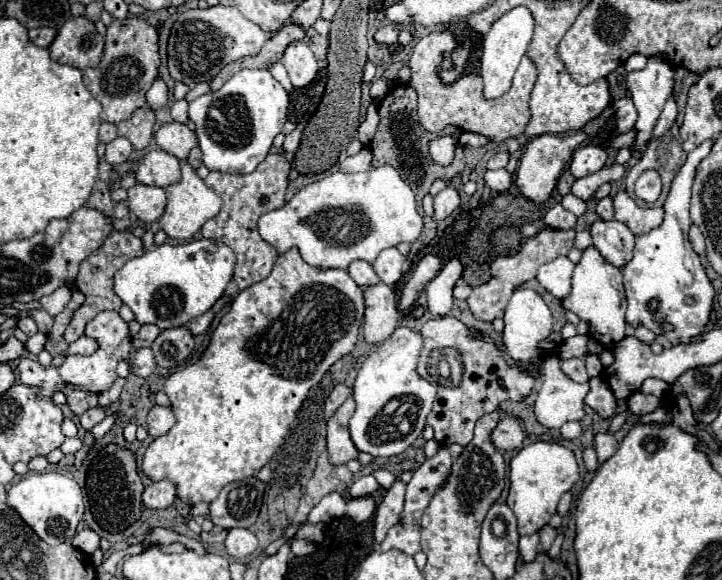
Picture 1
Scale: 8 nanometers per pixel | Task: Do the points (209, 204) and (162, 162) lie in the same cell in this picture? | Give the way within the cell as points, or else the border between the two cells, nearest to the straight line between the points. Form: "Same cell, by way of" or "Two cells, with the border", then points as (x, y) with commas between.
Two cells, with the border (165, 189), (167, 186), (175, 184), (175, 182), (179, 182), (179, 180), (181, 179), (182, 172), (180, 169), (180, 161)

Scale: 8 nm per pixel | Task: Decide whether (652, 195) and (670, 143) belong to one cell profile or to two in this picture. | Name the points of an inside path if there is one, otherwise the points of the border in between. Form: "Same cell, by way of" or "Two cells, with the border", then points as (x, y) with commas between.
Two cells, with the border (634, 188), (636, 197), (648, 203), (656, 202), (661, 195), (662, 180), (657, 170), (645, 170), (637, 181)

